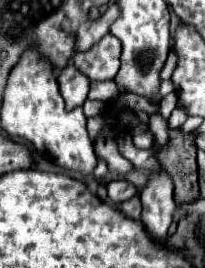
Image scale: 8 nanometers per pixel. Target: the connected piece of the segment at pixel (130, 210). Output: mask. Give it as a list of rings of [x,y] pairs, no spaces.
[[[135,195],[135,197],[131,197],[129,201],[125,201],[125,203],[119,203],[119,205],[115,205],[121,213],[125,213],[125,217],[129,217],[129,219],[139,219],[139,215],[141,215],[141,201],[139,201],[139,197]]]

